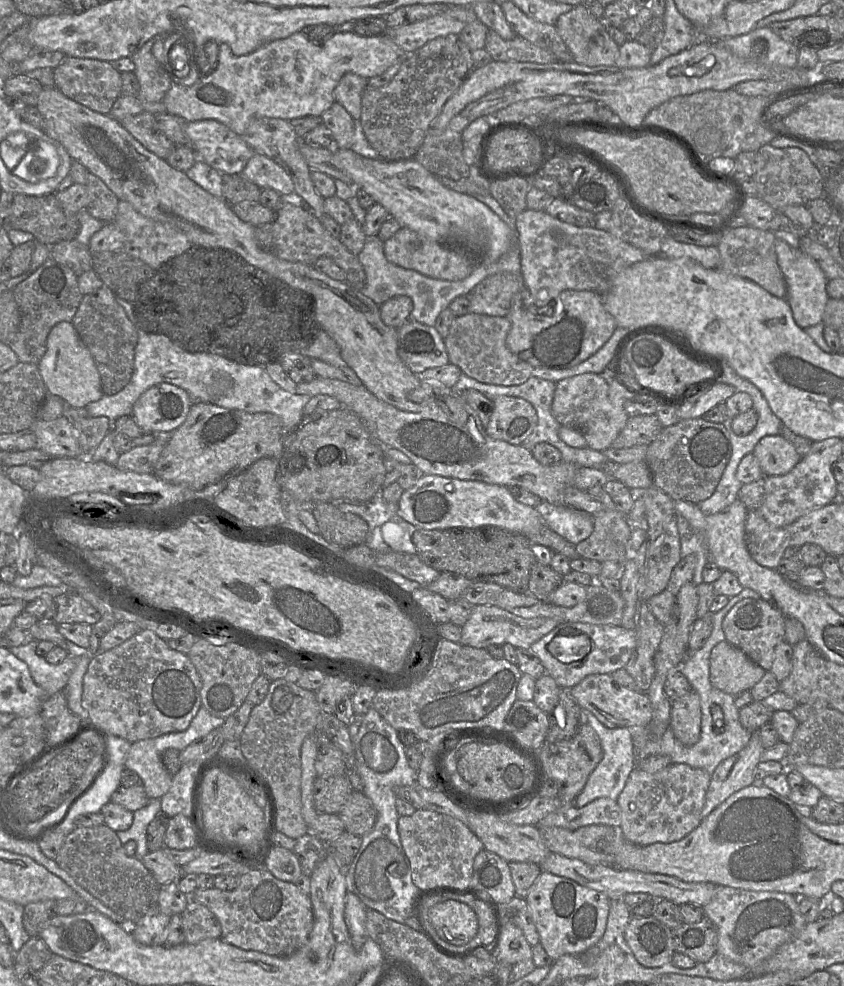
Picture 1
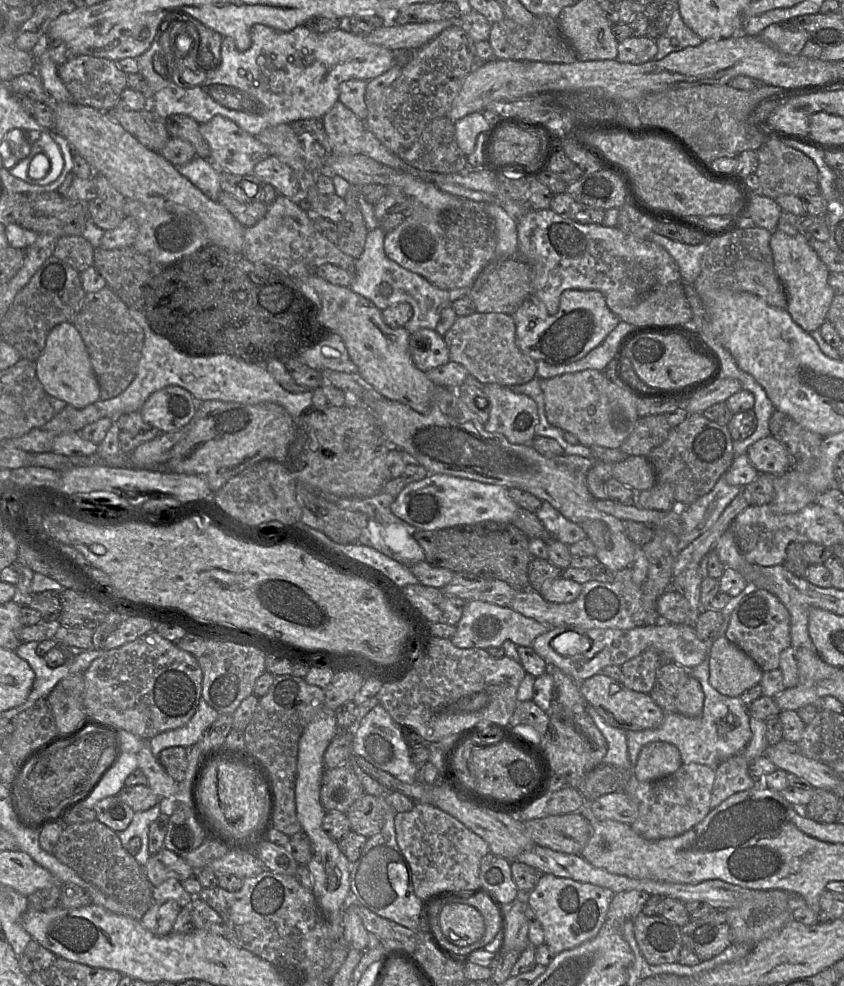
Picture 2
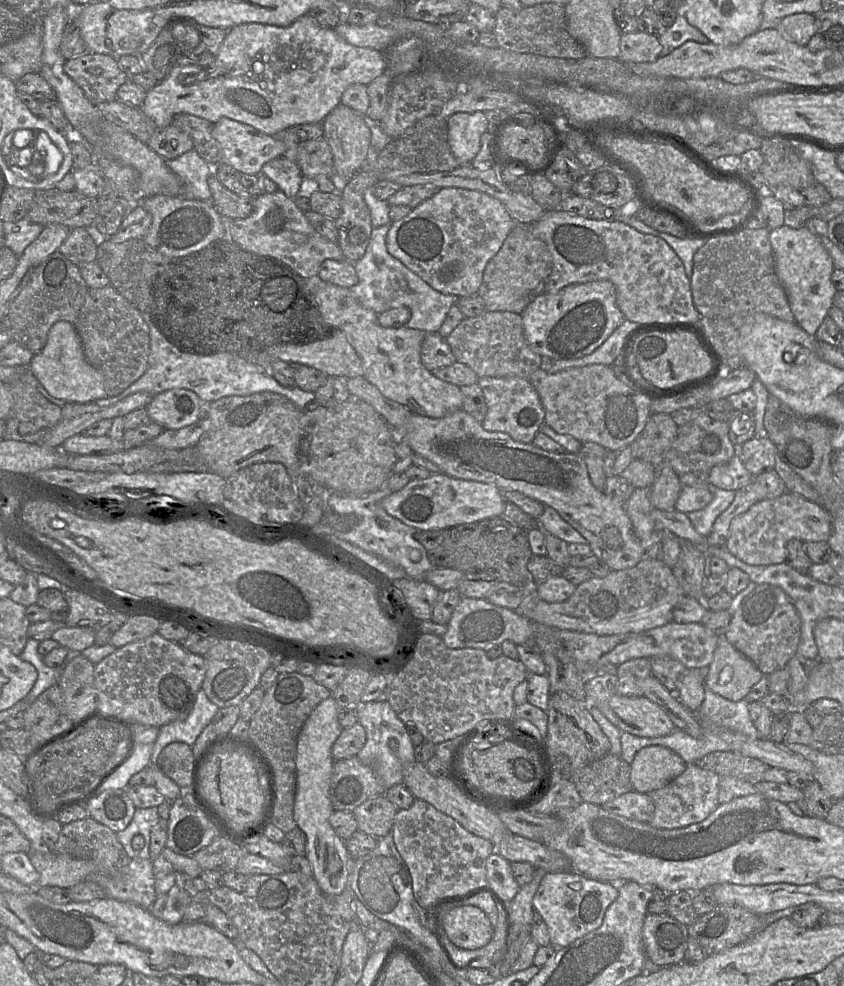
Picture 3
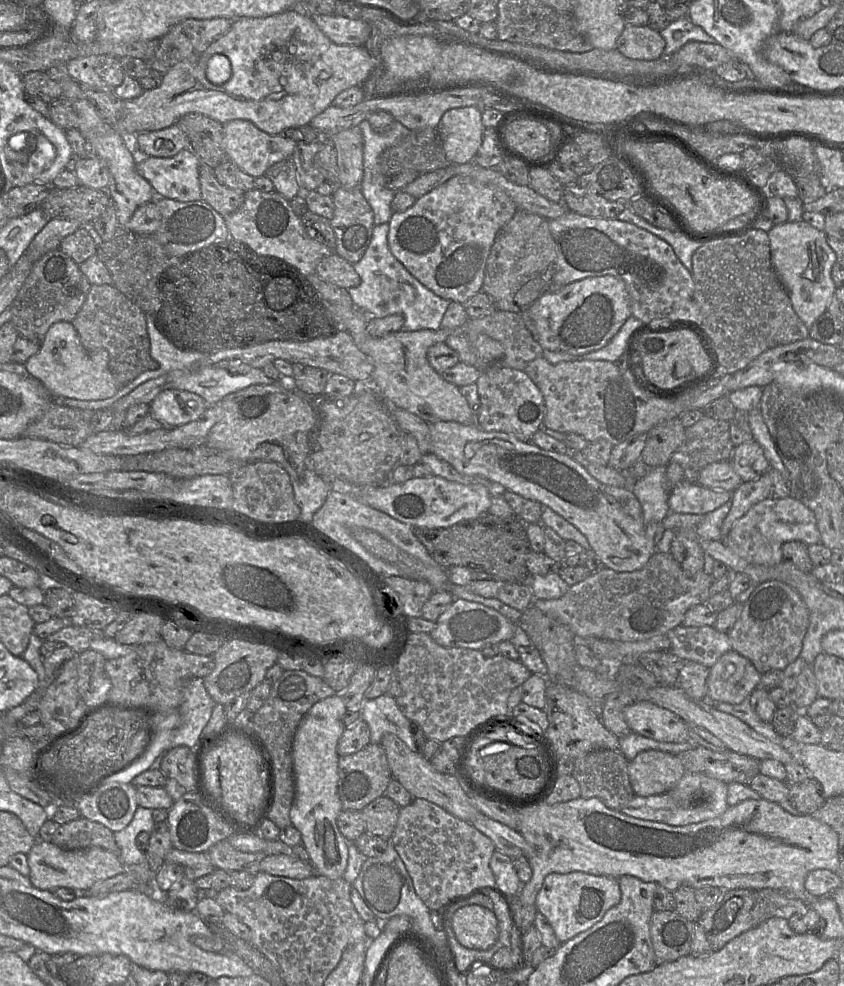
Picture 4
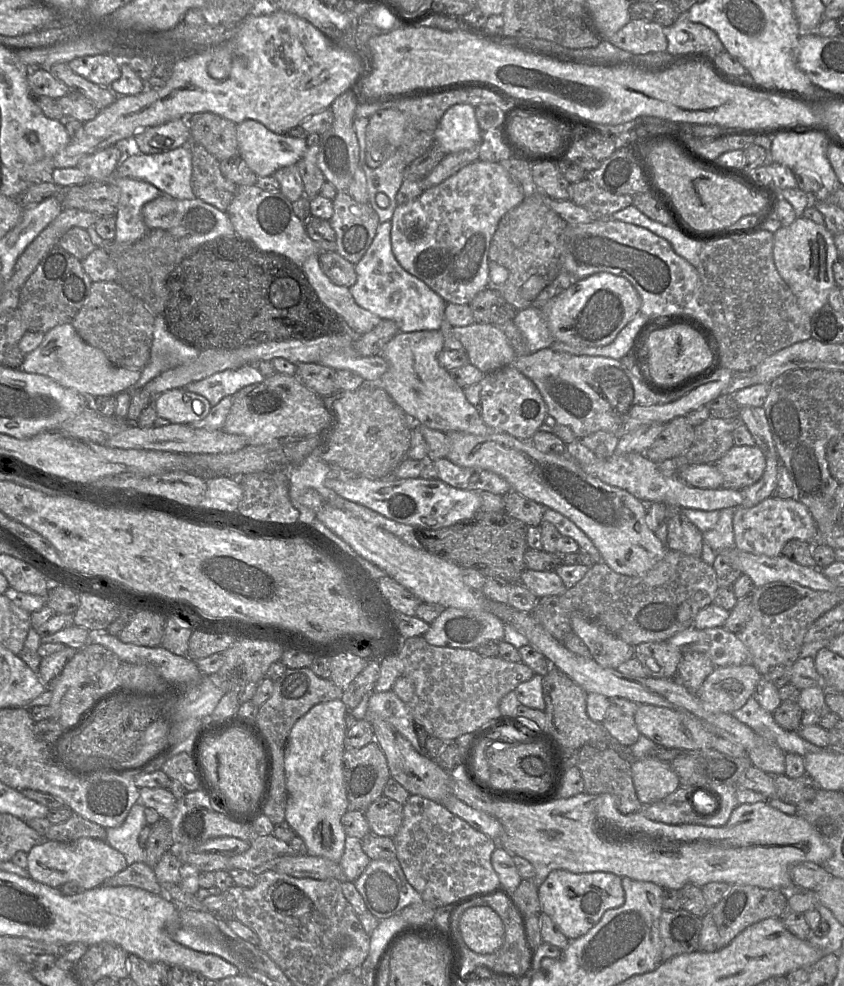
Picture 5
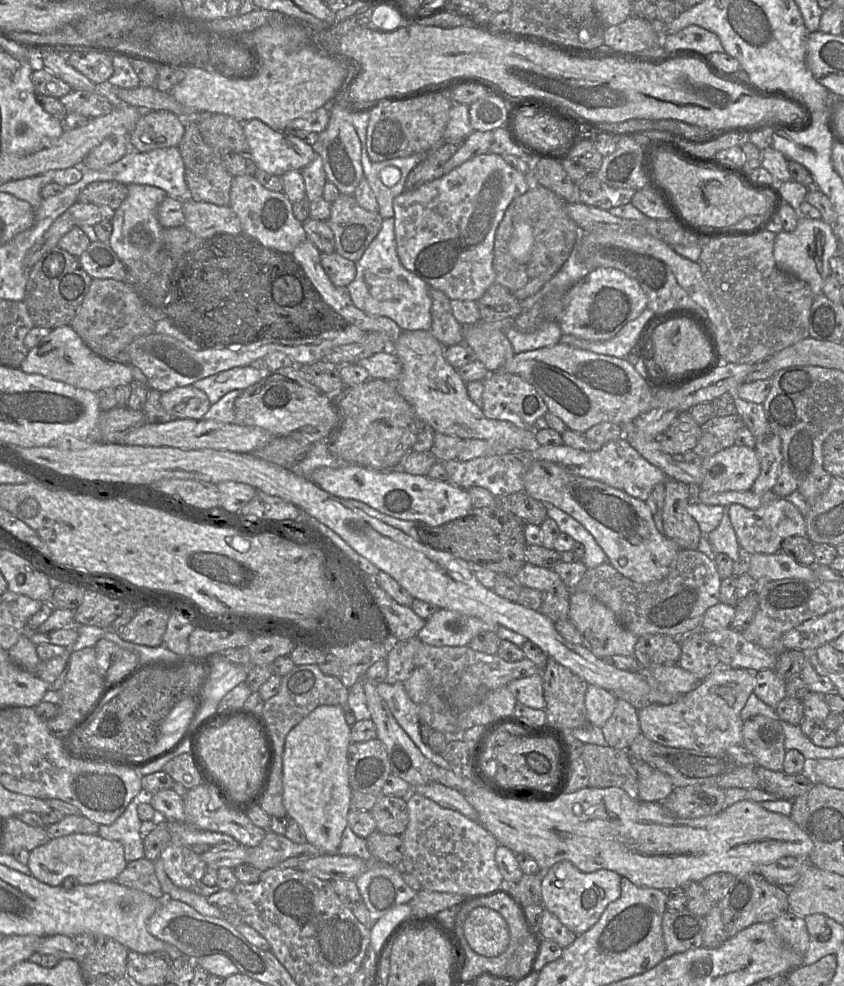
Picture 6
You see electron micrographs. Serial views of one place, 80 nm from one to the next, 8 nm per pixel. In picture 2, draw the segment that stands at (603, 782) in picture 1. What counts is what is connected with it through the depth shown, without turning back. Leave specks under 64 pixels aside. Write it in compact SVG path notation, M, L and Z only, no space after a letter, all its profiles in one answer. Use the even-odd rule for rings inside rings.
M586 705L586 712L607 741L608 749L602 763L611 764L623 769L631 769L628 756L627 731L607 724L591 705Z

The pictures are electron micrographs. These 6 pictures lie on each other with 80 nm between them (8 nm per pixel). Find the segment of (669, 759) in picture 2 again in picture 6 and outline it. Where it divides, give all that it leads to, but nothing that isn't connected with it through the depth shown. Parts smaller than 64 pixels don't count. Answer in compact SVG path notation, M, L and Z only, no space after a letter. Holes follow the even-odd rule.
M634 759L638 774L638 793L641 801L663 802L672 793L674 786L671 778L641 760Z

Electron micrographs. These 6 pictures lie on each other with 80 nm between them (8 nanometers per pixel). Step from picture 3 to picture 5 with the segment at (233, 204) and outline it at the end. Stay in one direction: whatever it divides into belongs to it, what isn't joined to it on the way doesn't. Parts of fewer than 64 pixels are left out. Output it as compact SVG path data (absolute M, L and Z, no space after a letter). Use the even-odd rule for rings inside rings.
M191 141L184 146L189 147L192 156L191 188L195 198L225 212L238 186L222 175L220 161L203 146Z

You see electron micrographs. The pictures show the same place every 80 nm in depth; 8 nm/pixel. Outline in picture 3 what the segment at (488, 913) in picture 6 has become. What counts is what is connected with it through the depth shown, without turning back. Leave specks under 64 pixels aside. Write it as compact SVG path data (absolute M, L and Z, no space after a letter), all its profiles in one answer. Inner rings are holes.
M466 901L451 904L442 915L442 930L455 946L475 950L486 946L494 929L487 915Z

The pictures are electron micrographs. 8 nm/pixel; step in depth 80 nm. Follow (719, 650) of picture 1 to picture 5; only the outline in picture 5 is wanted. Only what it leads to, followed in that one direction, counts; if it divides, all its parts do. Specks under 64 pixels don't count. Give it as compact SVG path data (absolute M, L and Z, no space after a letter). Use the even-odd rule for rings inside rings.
M751 663L715 667L696 695L709 710L731 714L753 696L761 677Z

